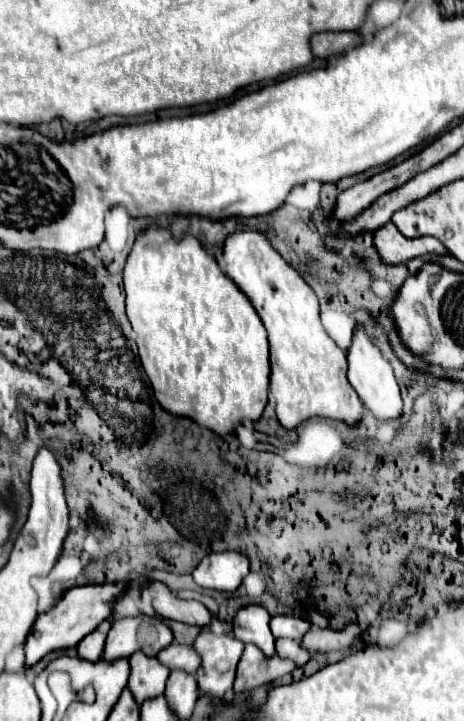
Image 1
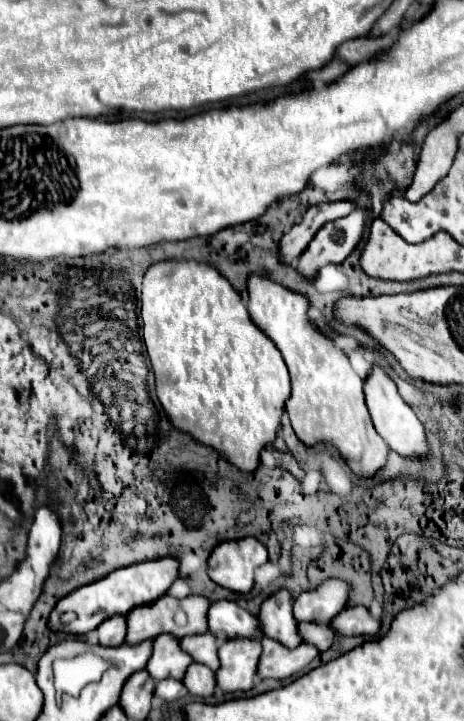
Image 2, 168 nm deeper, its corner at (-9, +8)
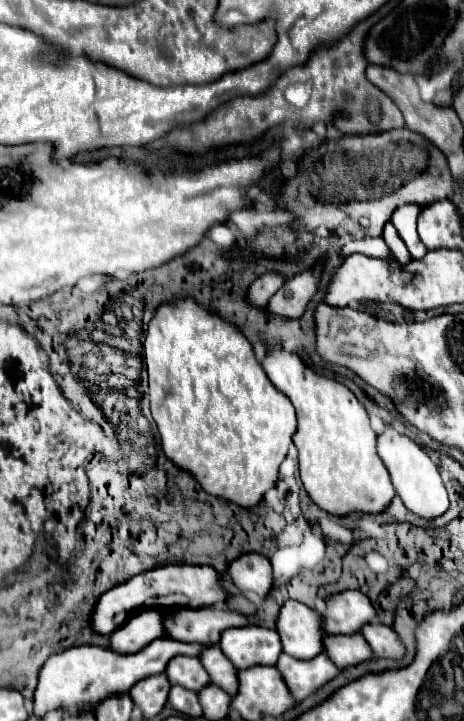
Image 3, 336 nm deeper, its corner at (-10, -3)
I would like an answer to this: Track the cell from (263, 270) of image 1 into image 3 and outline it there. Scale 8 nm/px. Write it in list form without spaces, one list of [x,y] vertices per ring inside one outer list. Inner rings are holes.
[[[286,349],[268,351],[262,367],[264,367],[268,379],[272,381],[272,385],[276,385],[280,389],[280,393],[284,393],[296,409],[298,431],[294,435],[294,445],[298,449],[300,479],[302,479],[302,485],[304,485],[308,497],[322,511],[336,515],[336,517],[346,517],[352,513],[372,513],[372,515],[384,513],[384,509],[390,505],[390,501],[394,499],[396,493],[394,493],[394,485],[390,481],[388,471],[376,453],[376,435],[370,427],[368,413],[358,403],[354,393],[346,385],[342,385],[334,379],[316,375],[312,369],[308,369],[298,359],[298,355],[286,351]]]

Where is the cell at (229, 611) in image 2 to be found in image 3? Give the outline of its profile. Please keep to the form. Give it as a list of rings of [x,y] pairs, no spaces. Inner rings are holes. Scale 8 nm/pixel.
[[[240,627],[222,633],[220,649],[238,669],[248,669],[254,665],[276,665],[282,653],[282,643],[276,631],[264,627]]]

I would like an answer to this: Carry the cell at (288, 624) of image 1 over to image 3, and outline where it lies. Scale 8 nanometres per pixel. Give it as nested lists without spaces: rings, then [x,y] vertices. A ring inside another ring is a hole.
[[[344,591],[338,595],[330,595],[326,599],[324,613],[324,631],[330,635],[352,635],[360,633],[366,623],[364,617],[376,617],[376,609],[372,601],[360,591]]]

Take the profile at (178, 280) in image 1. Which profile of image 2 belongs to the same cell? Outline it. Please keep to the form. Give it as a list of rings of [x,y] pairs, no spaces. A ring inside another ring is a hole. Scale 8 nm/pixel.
[[[193,258],[155,262],[143,276],[141,318],[147,356],[155,372],[157,398],[171,418],[171,424],[219,450],[239,470],[253,472],[259,464],[261,448],[271,444],[277,436],[281,410],[289,398],[291,386],[281,352],[269,336],[263,336],[263,332],[255,328],[239,292],[211,264]]]

